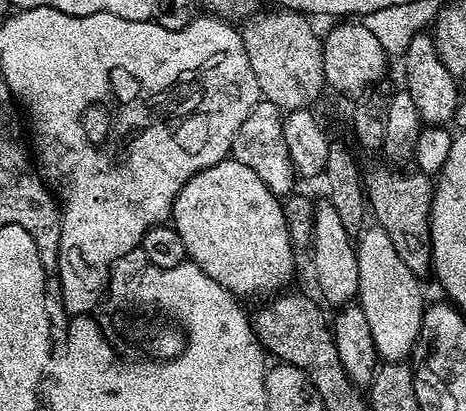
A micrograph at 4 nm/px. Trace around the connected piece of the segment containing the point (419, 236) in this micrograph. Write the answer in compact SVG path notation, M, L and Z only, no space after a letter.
M397 168L370 169L364 173L364 188L369 212L376 225L388 233L397 254L414 274L431 272L430 204L434 198L434 181L427 174L411 171L397 173Z

